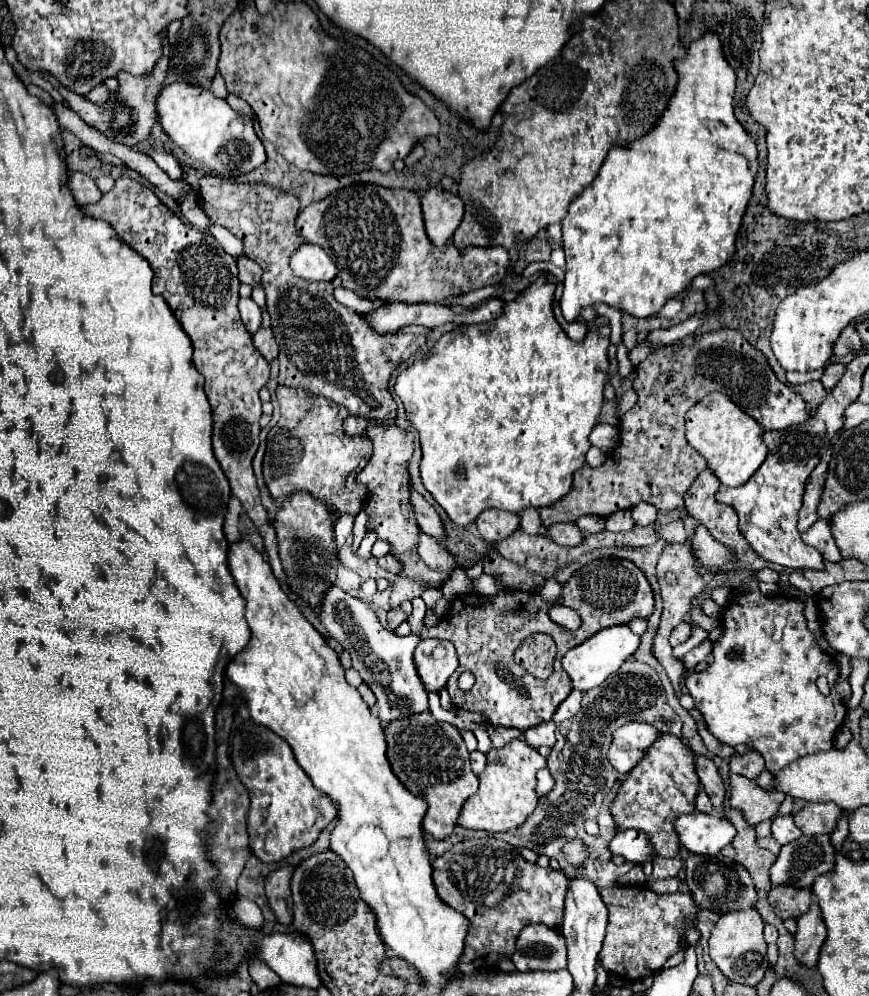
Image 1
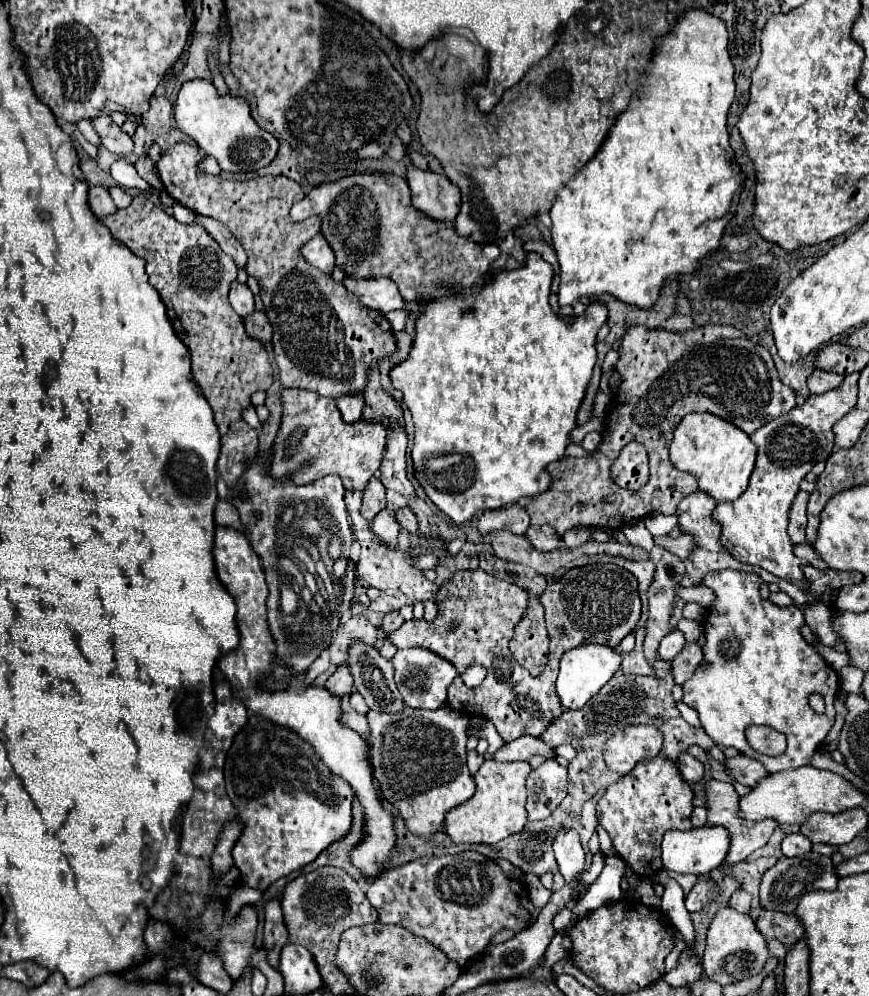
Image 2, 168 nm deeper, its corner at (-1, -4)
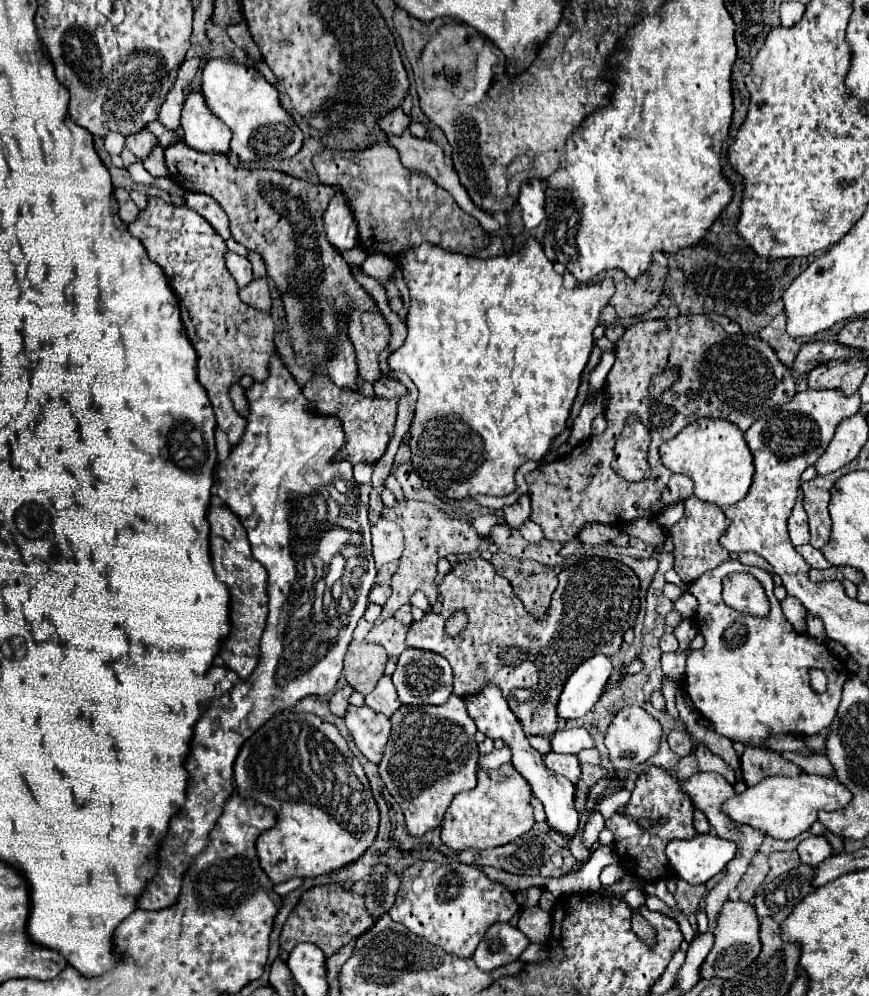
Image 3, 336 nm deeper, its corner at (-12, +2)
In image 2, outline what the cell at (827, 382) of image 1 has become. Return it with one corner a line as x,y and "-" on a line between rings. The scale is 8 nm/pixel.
816,369
810,377
808,377
808,389
810,389
810,395
820,395
820,393
826,393
830,389
836,389
840,387
842,383
842,375
836,375
832,371
820,371

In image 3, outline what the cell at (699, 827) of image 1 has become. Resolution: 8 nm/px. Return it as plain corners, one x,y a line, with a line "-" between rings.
703,833
689,841
671,841
665,855
681,879
699,885
721,873
735,857
735,841
727,841
723,837
719,839
713,833

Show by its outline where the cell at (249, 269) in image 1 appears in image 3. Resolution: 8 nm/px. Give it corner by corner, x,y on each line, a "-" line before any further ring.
189,193
187,199
185,199
185,203
193,211
197,211
199,215
203,215
223,239
231,239
229,217
223,213
223,209
219,207
219,203
215,199
211,199
209,195
203,195
203,193

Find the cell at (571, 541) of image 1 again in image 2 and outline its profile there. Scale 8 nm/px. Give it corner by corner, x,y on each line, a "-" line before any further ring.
530,525
526,529
524,537
538,551
554,551
554,549
558,549
562,545
562,539
558,535
554,535
552,527
548,527
548,525

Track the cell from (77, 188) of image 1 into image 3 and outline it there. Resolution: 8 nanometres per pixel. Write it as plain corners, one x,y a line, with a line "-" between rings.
121,187
115,189
115,201
117,201
117,205
119,205
119,217
121,217
125,223
131,223
131,221
137,219
139,207
135,207
135,203
131,201
131,197
129,197
129,193
127,193
125,189
121,189

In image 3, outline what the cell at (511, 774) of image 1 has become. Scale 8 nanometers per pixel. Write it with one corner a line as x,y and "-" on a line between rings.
501,765
499,769
479,769
477,787
473,791
459,793
445,813
441,825
441,839
451,849
491,849
505,845
533,827
533,805
531,789
523,781
521,773
511,765

